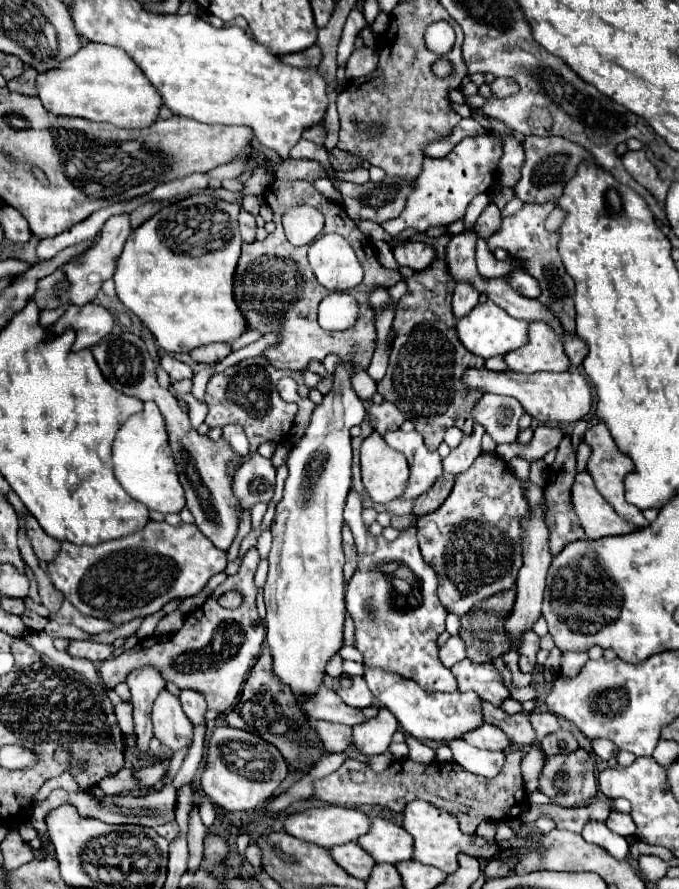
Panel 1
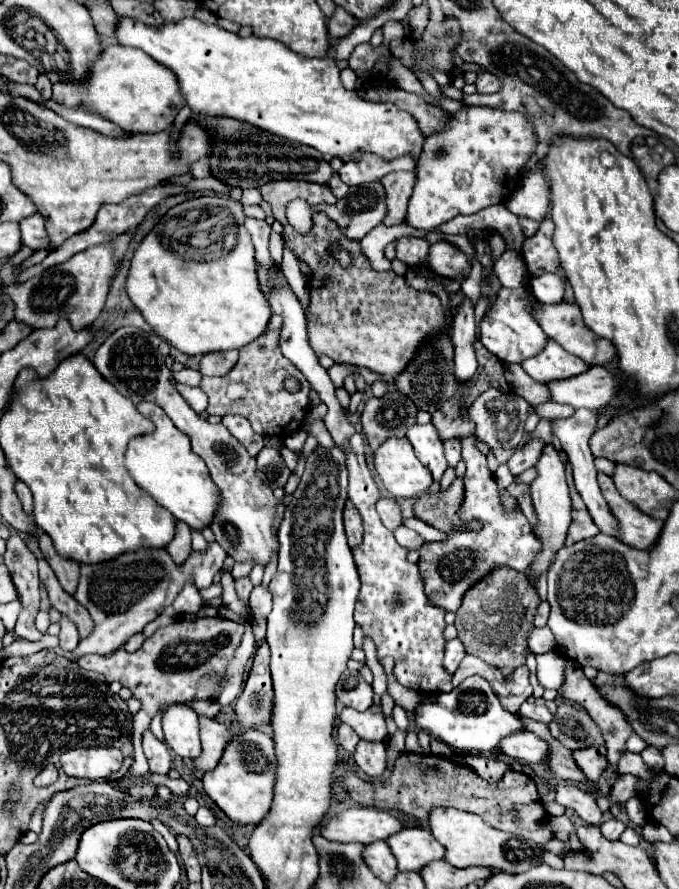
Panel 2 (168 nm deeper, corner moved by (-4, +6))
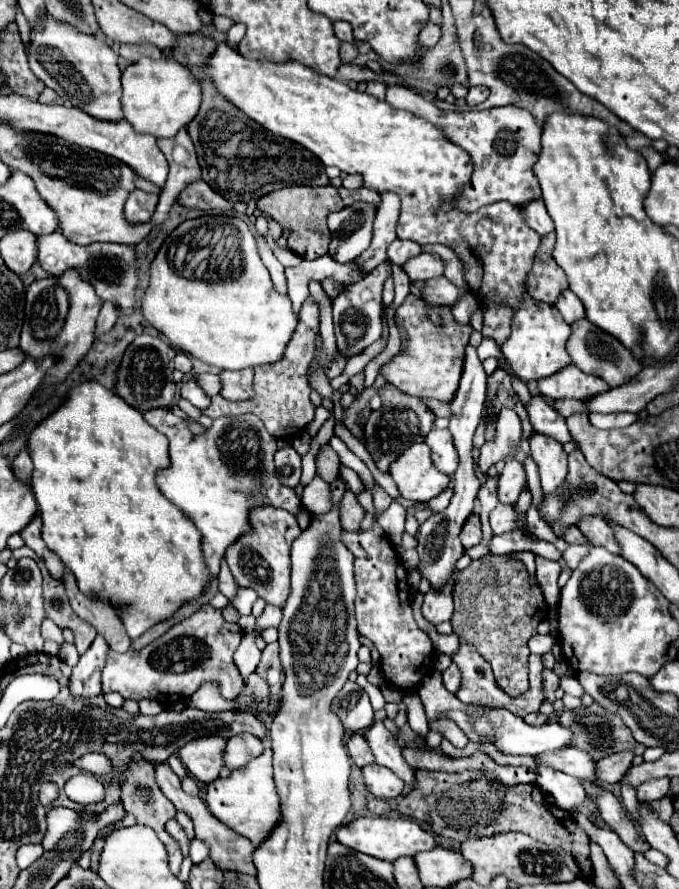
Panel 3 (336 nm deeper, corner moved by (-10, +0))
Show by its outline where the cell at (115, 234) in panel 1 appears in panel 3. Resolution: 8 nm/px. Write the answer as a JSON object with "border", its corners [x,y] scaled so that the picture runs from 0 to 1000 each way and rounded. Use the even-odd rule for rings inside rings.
{"border":[[[99,304],[90,310],[72,310],[63,315],[52,315],[37,328],[37,362],[31,369],[31,387],[28,391],[57,405],[69,398],[87,400],[84,409],[69,418],[63,434],[75,430],[96,427],[96,423],[110,414],[110,409],[128,398],[140,382],[140,362],[149,349],[146,333],[140,324],[116,313],[116,304]]]}

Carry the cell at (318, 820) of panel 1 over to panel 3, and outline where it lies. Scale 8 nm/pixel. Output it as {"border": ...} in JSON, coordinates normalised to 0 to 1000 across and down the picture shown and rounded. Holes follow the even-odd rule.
{"border":[[[538,918],[538,920],[520,922],[511,929],[502,929],[493,940],[511,954],[520,954],[526,958],[535,958],[535,961],[543,961],[561,967],[573,967],[573,970],[588,963],[611,963],[620,956],[641,954],[638,940],[602,920],[543,920]]]}

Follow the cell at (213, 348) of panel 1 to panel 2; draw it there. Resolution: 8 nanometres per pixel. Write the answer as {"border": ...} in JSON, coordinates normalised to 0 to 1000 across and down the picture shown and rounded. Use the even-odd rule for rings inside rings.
{"border":[[[311,396],[302,398],[293,412],[296,423],[331,423],[349,409],[352,396]]]}

